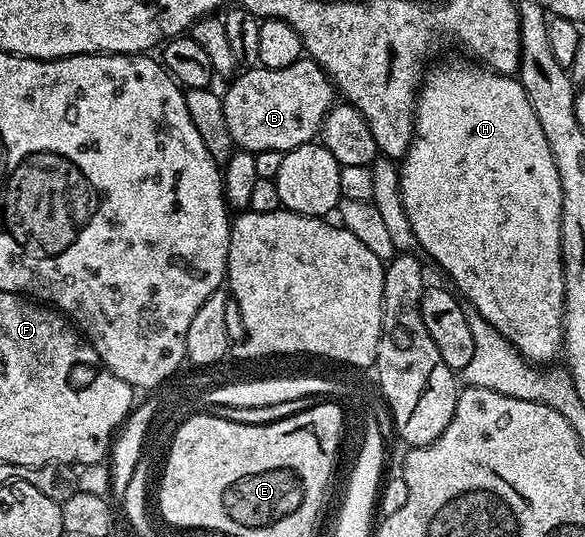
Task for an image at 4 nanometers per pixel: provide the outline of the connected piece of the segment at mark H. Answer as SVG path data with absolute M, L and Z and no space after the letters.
M473 61L464 62L445 63L442 67L435 68L430 75L428 72L424 76L423 86L417 91L415 134L405 158L399 163L403 209L411 221L411 229L417 238L418 248L422 252L425 250L429 254L428 258L448 273L449 282L459 292L461 299L471 301L471 305L475 305L475 309L484 319L526 359L541 361L537 359L553 359L556 355L558 358L563 351L561 318L565 312L563 261L561 260L563 189L559 169L555 169L551 145L547 145L547 137L543 137L539 117L535 117L535 109L531 109L531 101L527 101L527 93L523 89L520 78L500 75L498 71L490 71Z

